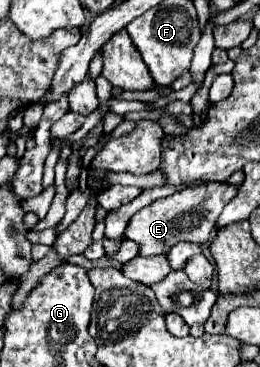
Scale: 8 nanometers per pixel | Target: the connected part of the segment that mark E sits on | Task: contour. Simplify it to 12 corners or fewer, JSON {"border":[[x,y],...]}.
{"border":[[207,183],[129,219],[141,257],[209,241],[237,187]]}

